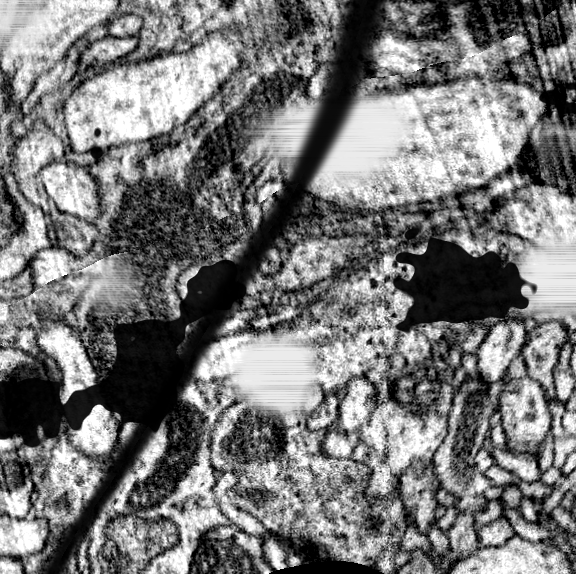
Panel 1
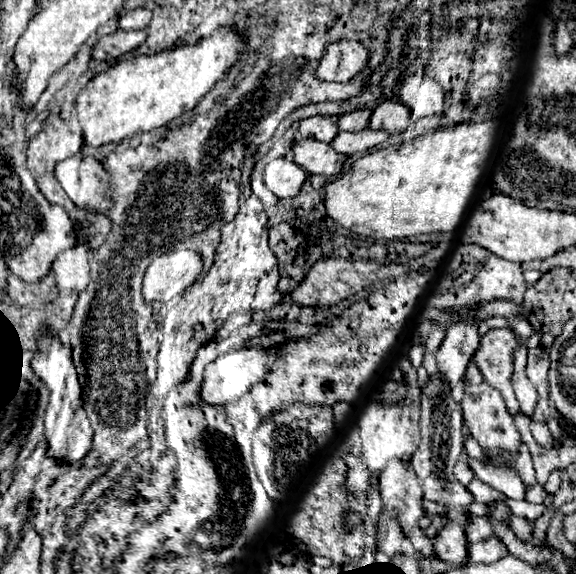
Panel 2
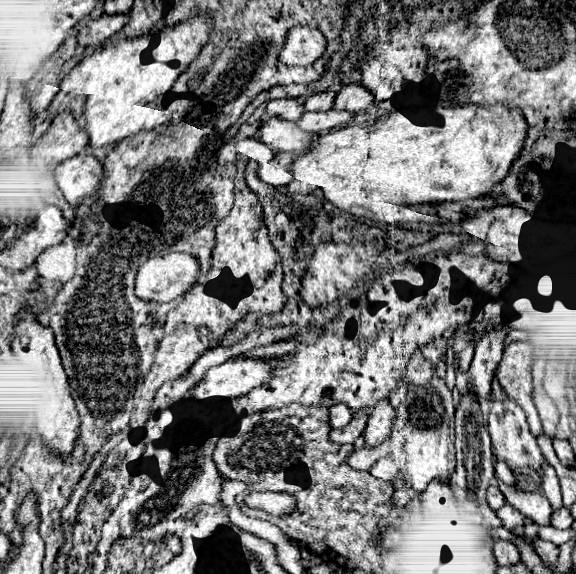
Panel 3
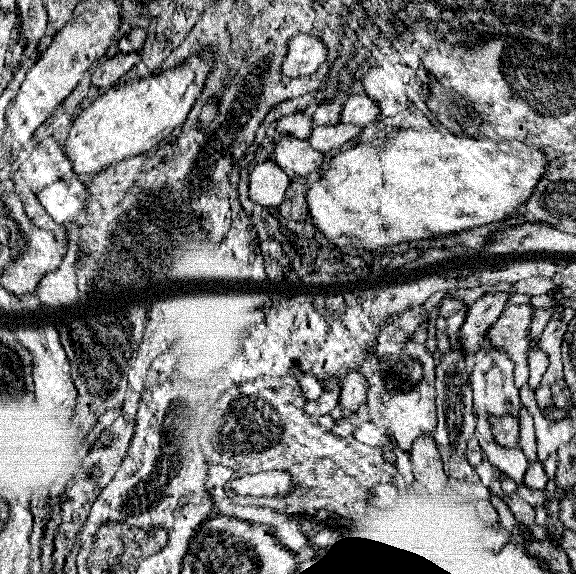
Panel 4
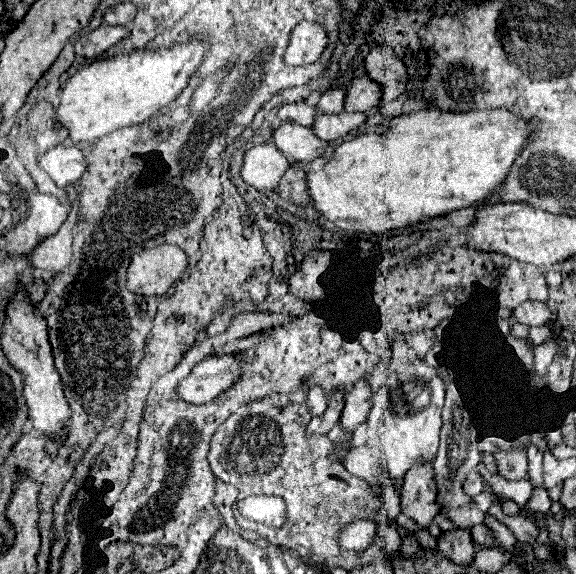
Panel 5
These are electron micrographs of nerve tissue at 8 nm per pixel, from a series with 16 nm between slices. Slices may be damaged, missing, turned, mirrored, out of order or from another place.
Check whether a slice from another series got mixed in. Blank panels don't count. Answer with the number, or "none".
none

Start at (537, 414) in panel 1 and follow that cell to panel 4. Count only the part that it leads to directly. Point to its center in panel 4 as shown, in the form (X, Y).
(492, 378)

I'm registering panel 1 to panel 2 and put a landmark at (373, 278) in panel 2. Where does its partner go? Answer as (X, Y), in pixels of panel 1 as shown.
(358, 253)

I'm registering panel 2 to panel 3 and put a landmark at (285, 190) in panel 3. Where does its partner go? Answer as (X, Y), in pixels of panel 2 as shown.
(289, 203)

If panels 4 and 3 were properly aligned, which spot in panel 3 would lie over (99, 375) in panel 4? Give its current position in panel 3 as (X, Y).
(101, 397)

